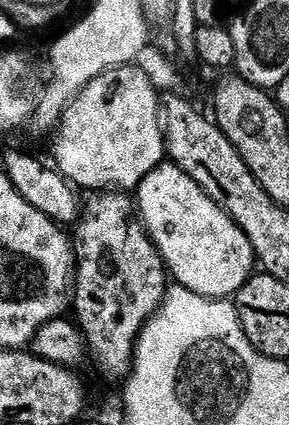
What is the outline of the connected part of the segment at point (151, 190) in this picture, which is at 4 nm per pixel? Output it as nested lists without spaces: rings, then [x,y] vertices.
[[[163,162],[136,189],[136,212],[158,247],[169,275],[179,285],[210,300],[237,297],[256,272],[252,242],[240,226],[184,169]]]

